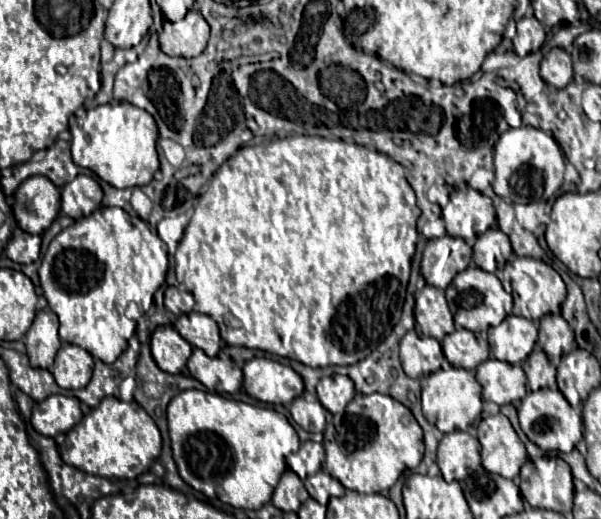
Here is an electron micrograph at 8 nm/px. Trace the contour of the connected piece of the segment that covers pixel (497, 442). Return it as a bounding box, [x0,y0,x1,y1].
[477,413,527,479]

